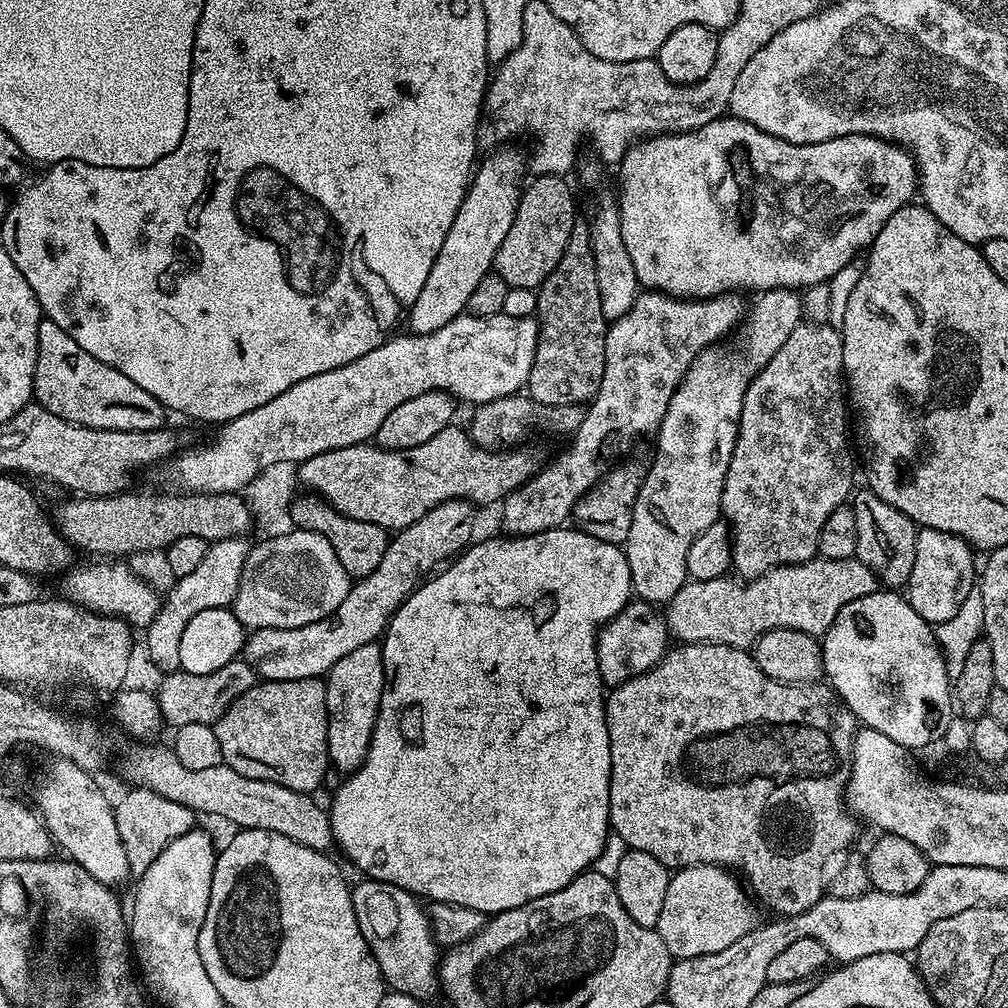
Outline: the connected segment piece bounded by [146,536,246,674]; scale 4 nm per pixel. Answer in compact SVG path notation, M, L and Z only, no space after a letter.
M231 536L219 542L209 543L206 558L189 576L179 577L172 588L172 593L165 597L160 612L153 623L146 629L146 643L154 662L164 674L179 669L178 644L180 631L194 614L201 613L208 607L229 607L236 599L236 585L244 569L246 555L245 541L239 536Z

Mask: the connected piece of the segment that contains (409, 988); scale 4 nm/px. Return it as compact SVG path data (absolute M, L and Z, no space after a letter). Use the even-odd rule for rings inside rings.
M367 878L361 881L360 885L352 888L354 918L358 918L358 930L362 930L362 938L366 938L368 948L378 962L385 985L391 991L413 996L415 1000L431 1001L431 996L438 992L438 945L432 936L432 926L428 923L425 905L411 892L393 884Z

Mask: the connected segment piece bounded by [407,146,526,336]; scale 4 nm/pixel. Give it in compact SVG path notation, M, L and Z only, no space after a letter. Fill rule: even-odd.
M512 146L501 148L504 148L501 152L479 161L469 183L468 193L464 196L462 206L458 206L454 223L450 225L450 234L446 234L446 242L442 242L442 250L438 250L430 278L426 278L422 294L418 294L412 303L407 320L412 327L409 329L417 336L434 334L434 330L446 326L446 322L465 315L470 294L474 294L482 278L493 271L498 246L502 246L502 238L506 238L514 222L516 207L520 205L520 179L524 176L524 168L526 172L525 153L523 156L515 152Z

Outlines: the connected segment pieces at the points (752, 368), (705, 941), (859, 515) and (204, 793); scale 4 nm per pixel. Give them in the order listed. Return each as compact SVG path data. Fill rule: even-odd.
M788 288L761 293L753 308L751 305L735 342L728 346L719 344L704 348L688 367L670 400L663 422L656 431L658 440L654 463L649 463L640 483L638 498L632 507L630 534L622 545L632 571L632 591L647 604L664 606L674 598L674 594L678 594L688 580L686 554L690 546L694 546L694 538L698 538L698 534L702 534L702 530L709 528L715 520L721 519L722 486L725 485L726 471L737 444L737 426L746 390L802 322L800 297L797 291Z
M716 864L677 868L671 873L666 886L666 898L663 899L655 930L676 960L712 956L715 952L726 950L726 946L734 946L738 938L757 927L755 907L757 905L745 885L729 869Z
M864 486L851 497L850 507L854 514L854 526L858 526L858 546L855 559L860 560L876 575L877 581L885 589L900 590L910 578L910 570L914 570L914 542L918 525L902 510L894 510L890 502L882 502L878 494Z
M156 742L137 743L137 748L125 754L124 776L129 780L129 785L154 790L154 794L162 794L162 798L170 798L170 802L178 802L197 814L205 812L208 816L221 816L237 824L235 827L240 830L253 828L277 832L315 852L327 853L328 847L333 847L329 809L325 805L323 808L315 800L315 795L278 786L278 782L246 778L226 763L210 766L208 772L186 770L171 747L164 745L163 748L160 744L152 743Z

